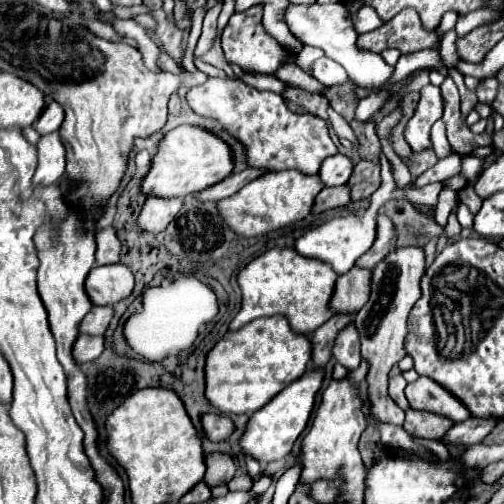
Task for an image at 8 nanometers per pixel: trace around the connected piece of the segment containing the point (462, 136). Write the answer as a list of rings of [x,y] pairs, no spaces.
[[[450,77],[440,85],[440,91],[442,91],[442,99],[444,99],[444,117],[442,119],[446,121],[446,127],[448,127],[448,141],[450,141],[452,153],[468,155],[468,153],[472,153],[472,149],[476,149],[480,145],[492,145],[492,133],[484,131],[484,135],[474,135],[470,127],[466,125],[466,121],[462,119],[460,95]]]

